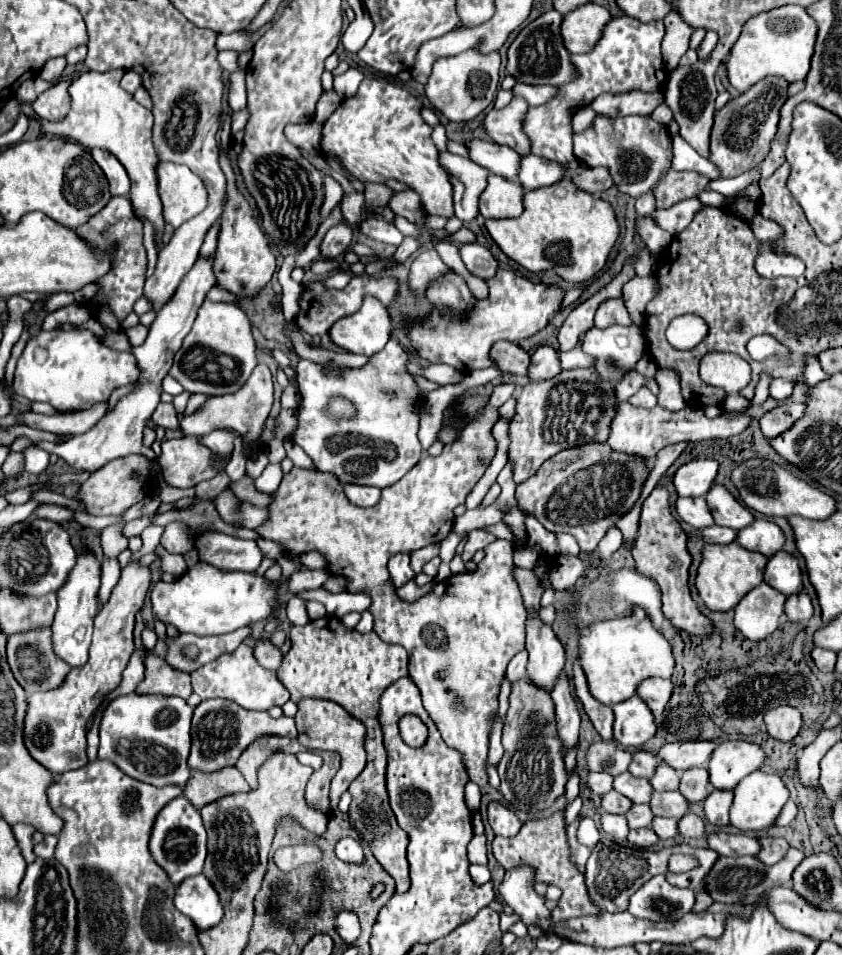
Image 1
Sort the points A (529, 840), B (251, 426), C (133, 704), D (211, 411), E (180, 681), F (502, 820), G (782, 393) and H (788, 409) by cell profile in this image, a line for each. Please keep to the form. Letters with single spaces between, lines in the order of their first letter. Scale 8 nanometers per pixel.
A
B D
C
E
F
G
H

